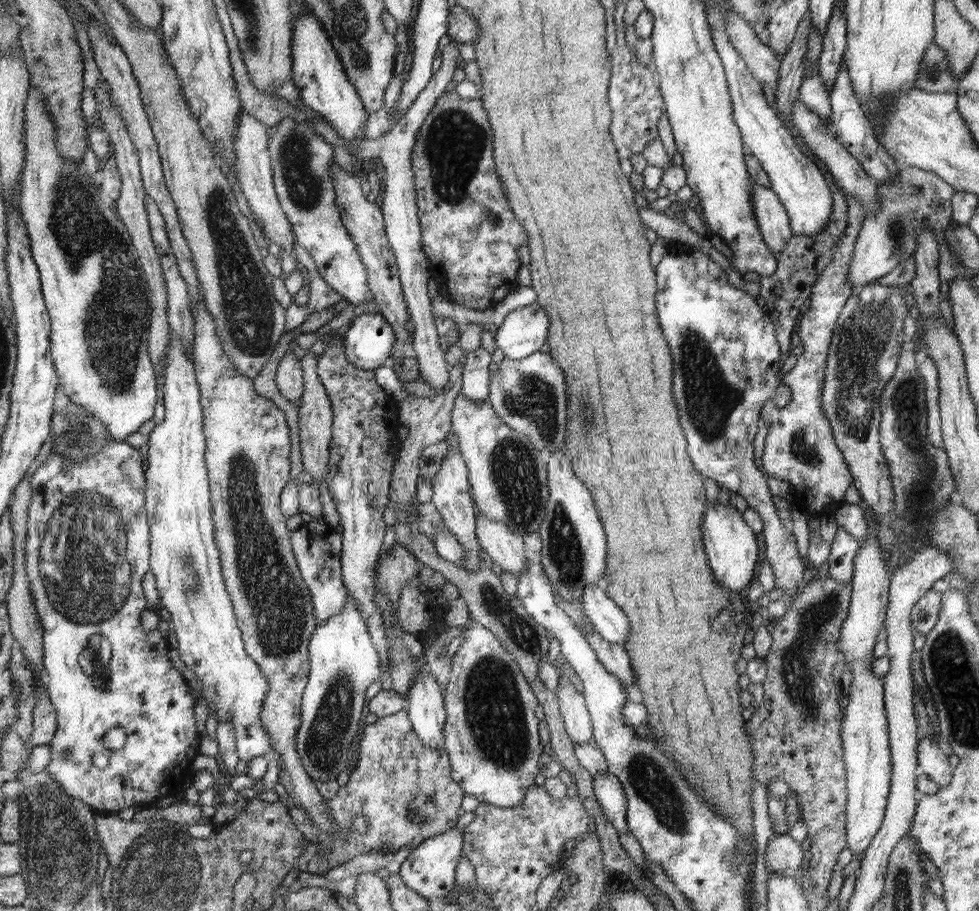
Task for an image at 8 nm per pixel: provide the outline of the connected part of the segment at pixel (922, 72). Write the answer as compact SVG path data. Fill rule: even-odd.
M932 41L919 62L915 86L930 94L956 92L957 81L951 75L947 52Z

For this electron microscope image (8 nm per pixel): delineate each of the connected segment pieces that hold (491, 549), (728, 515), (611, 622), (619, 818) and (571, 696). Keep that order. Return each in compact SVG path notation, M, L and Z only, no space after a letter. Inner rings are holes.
M484 514L478 516L477 535L482 548L503 571L512 572L516 576L525 571L530 561L524 551L524 535L509 530L503 522Z
M718 502L708 504L702 517L702 540L708 564L718 584L740 595L741 590L756 578L754 568L758 564L758 538L750 525L743 519L743 514L731 505Z
M586 585L581 598L583 612L593 624L593 628L607 641L624 645L630 634L626 613L606 594L605 585Z
M610 772L593 777L593 792L602 807L602 812L613 822L618 834L628 832L626 824L627 796L618 778Z
M563 674L559 675L556 695L565 730L573 744L588 744L593 741L592 720L584 697Z

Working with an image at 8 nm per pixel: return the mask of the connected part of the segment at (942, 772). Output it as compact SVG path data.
M920 737L918 744L918 774L927 775L939 788L948 788L952 780L953 769L949 756L940 749L937 742L930 738Z

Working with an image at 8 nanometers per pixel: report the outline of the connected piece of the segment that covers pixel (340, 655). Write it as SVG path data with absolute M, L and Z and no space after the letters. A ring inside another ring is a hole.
M348 595L343 611L321 622L309 639L309 682L301 699L301 727L296 735L296 749L302 767L310 777L321 782L336 781L348 768L348 750L354 742L356 730L364 716L366 690L380 674L380 655L377 645L370 634L370 624L366 624L364 614L358 610L358 603Z

